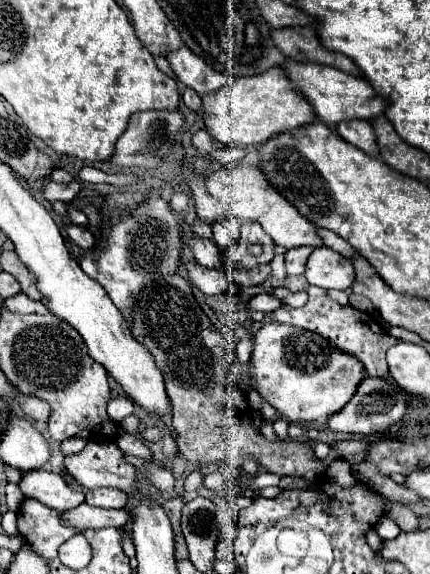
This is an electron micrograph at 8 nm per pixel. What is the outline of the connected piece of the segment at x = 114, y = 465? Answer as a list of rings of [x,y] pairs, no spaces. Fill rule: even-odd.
[[[88,442],[82,452],[64,456],[64,466],[84,488],[112,486],[130,494],[134,492],[136,470],[122,456],[116,442]]]

